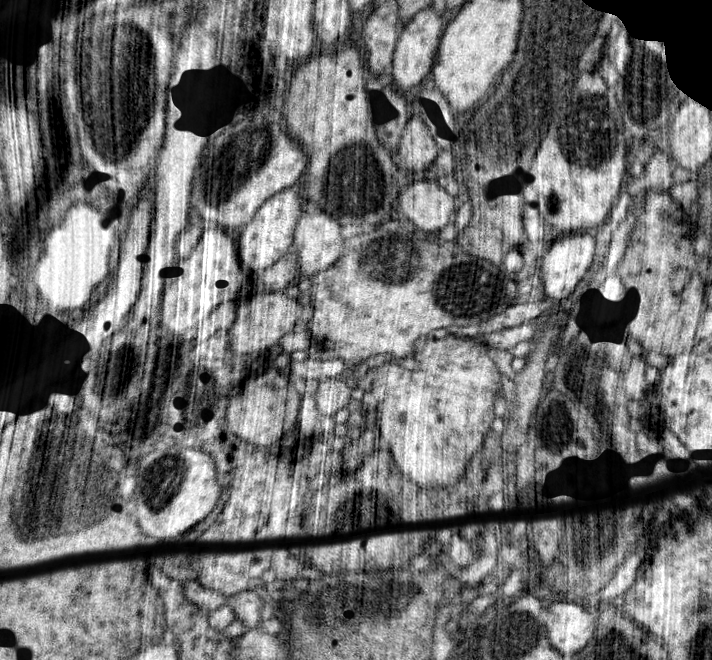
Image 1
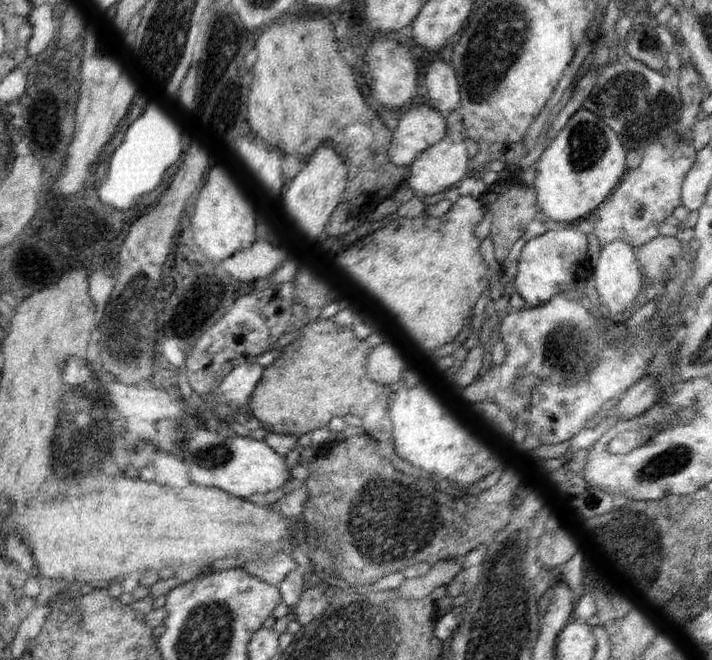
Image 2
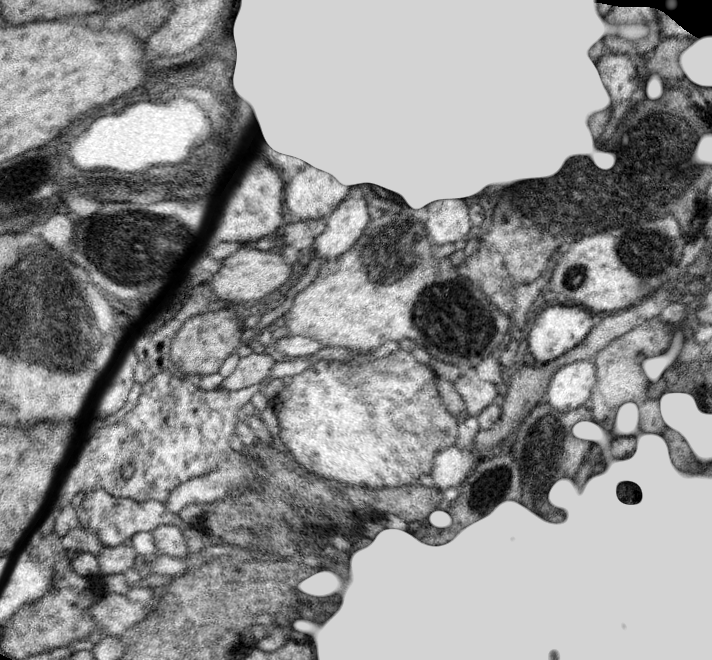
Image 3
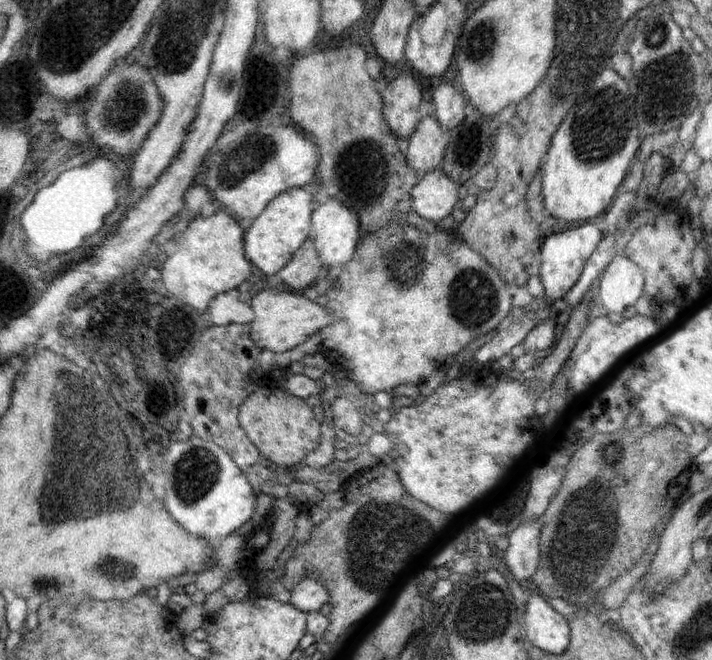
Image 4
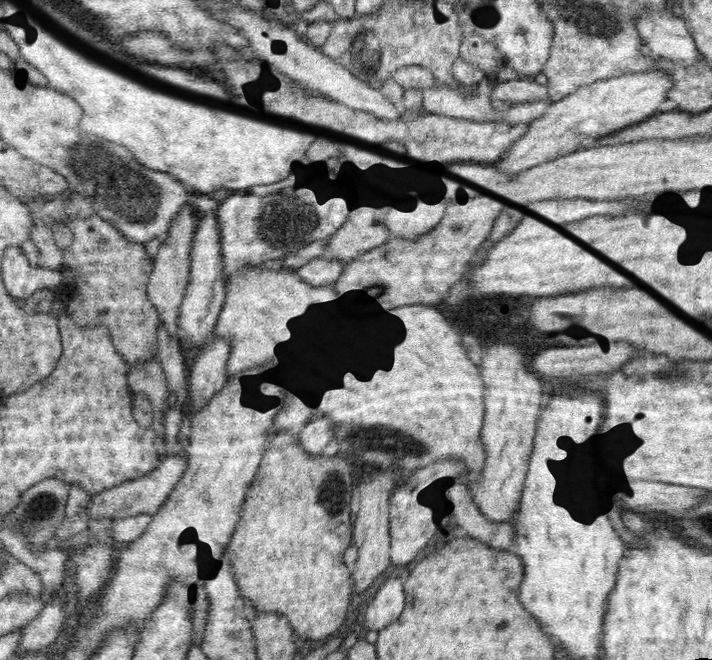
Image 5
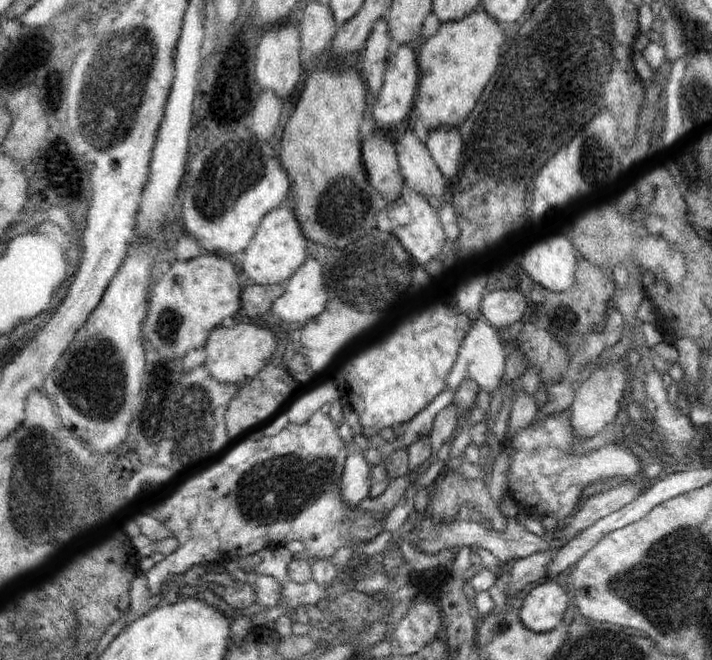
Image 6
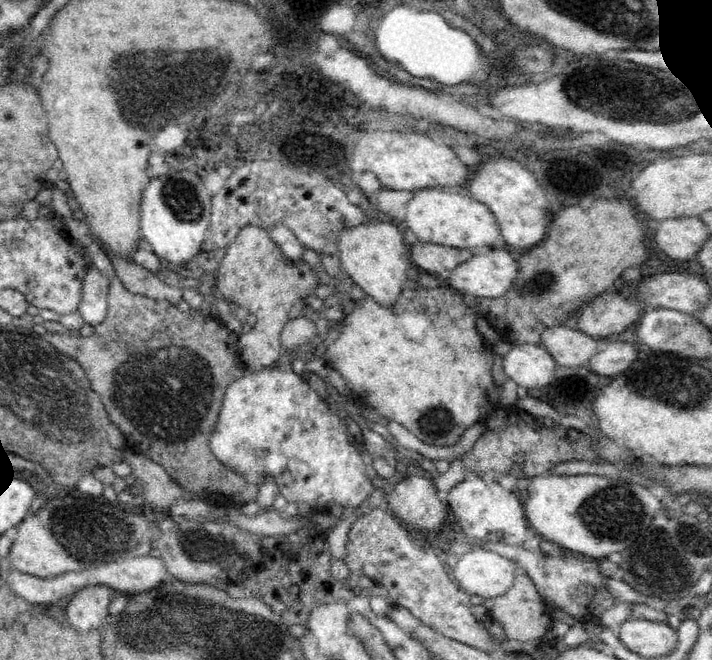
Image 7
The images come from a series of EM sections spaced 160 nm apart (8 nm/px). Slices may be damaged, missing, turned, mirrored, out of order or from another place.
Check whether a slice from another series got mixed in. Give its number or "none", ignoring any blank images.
5

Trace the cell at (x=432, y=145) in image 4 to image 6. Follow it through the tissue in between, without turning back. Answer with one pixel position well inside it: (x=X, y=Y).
(x=420, y=169)

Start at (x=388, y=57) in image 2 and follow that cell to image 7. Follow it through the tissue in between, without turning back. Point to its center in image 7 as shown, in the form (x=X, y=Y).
(x=607, y=314)

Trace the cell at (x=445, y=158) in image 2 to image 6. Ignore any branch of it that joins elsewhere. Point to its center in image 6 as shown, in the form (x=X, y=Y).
(x=417, y=225)

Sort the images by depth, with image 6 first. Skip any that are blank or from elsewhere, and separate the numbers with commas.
6, 3, 1, 4, 7, 2

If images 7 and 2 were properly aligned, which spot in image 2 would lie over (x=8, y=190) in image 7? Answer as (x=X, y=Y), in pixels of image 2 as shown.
(x=137, y=634)

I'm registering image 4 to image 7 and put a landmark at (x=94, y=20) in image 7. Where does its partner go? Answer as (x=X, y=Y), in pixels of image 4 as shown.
(x=12, y=514)

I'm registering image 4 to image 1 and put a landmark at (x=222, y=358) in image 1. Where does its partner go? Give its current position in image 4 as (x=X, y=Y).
(x=227, y=355)

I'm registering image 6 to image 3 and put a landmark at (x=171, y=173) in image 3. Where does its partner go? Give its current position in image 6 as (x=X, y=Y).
(x=81, y=277)

